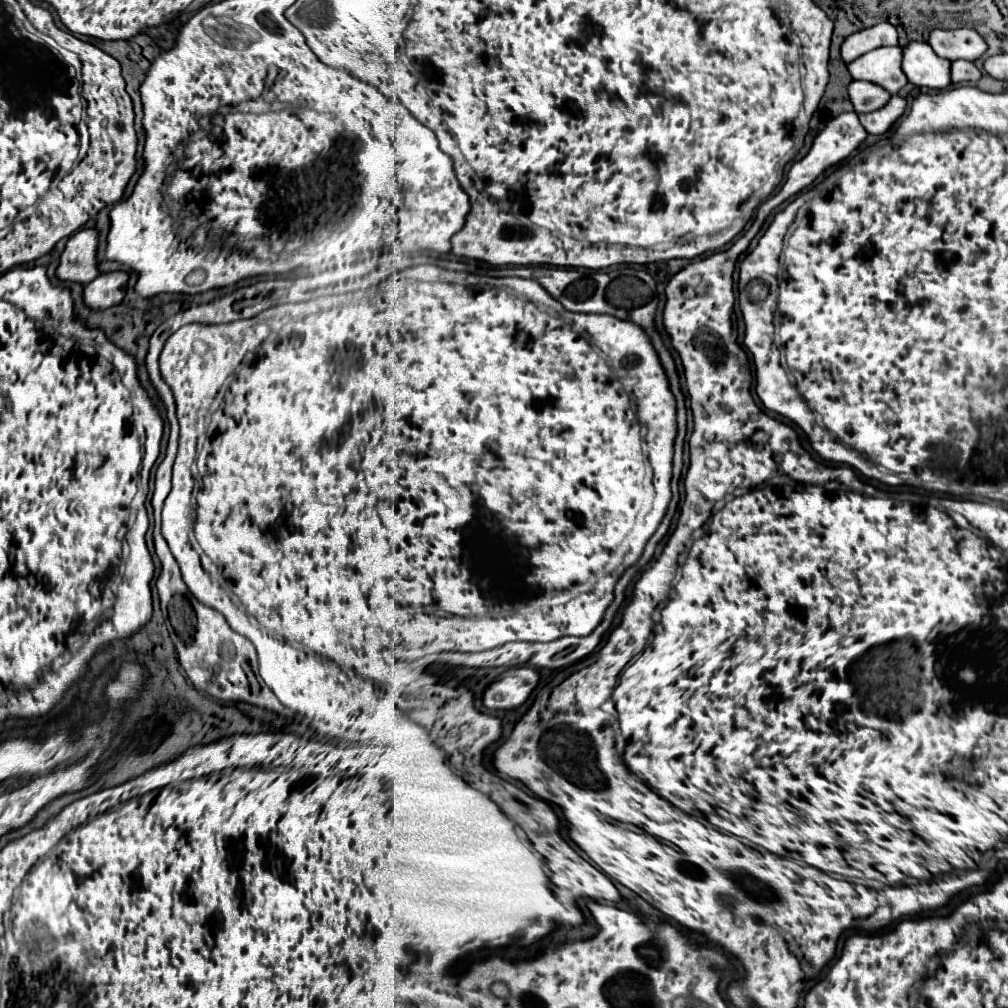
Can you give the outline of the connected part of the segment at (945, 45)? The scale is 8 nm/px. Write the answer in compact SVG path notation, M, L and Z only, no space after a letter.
M933 29L927 43L939 57L949 61L955 61L955 59L975 61L987 51L987 43L973 29L955 29L955 31Z

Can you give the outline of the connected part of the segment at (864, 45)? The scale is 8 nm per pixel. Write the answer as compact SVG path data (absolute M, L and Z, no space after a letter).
M879 23L869 29L861 29L849 35L841 45L841 59L845 63L855 61L857 57L885 45L897 45L897 31L889 23Z

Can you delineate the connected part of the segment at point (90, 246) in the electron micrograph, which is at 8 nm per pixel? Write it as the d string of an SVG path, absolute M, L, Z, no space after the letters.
M79 229L77 233L73 233L59 259L59 267L55 271L57 279L69 283L81 283L81 285L93 281L99 275L95 251L97 251L95 229Z

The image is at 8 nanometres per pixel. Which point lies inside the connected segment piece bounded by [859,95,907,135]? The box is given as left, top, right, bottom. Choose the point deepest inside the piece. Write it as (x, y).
(878, 122)

